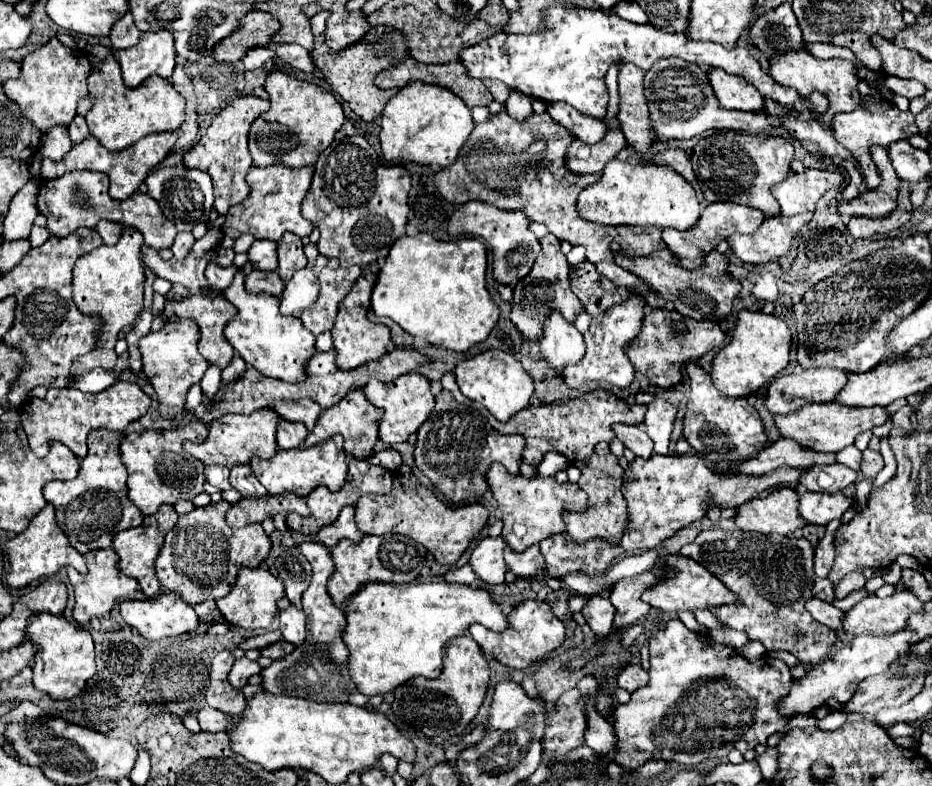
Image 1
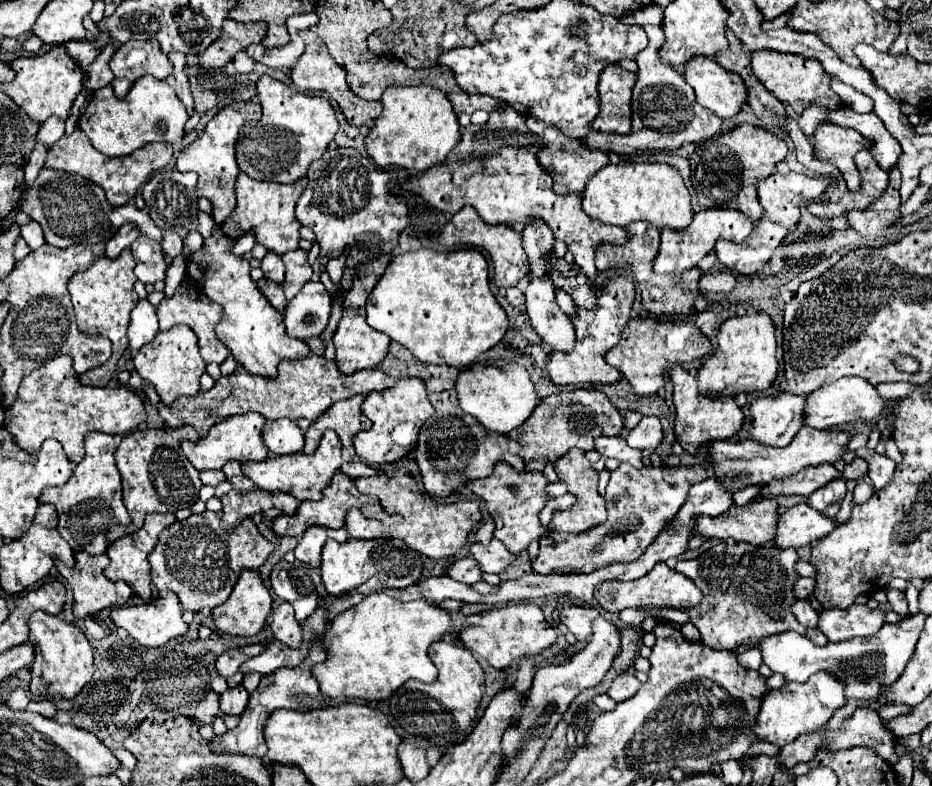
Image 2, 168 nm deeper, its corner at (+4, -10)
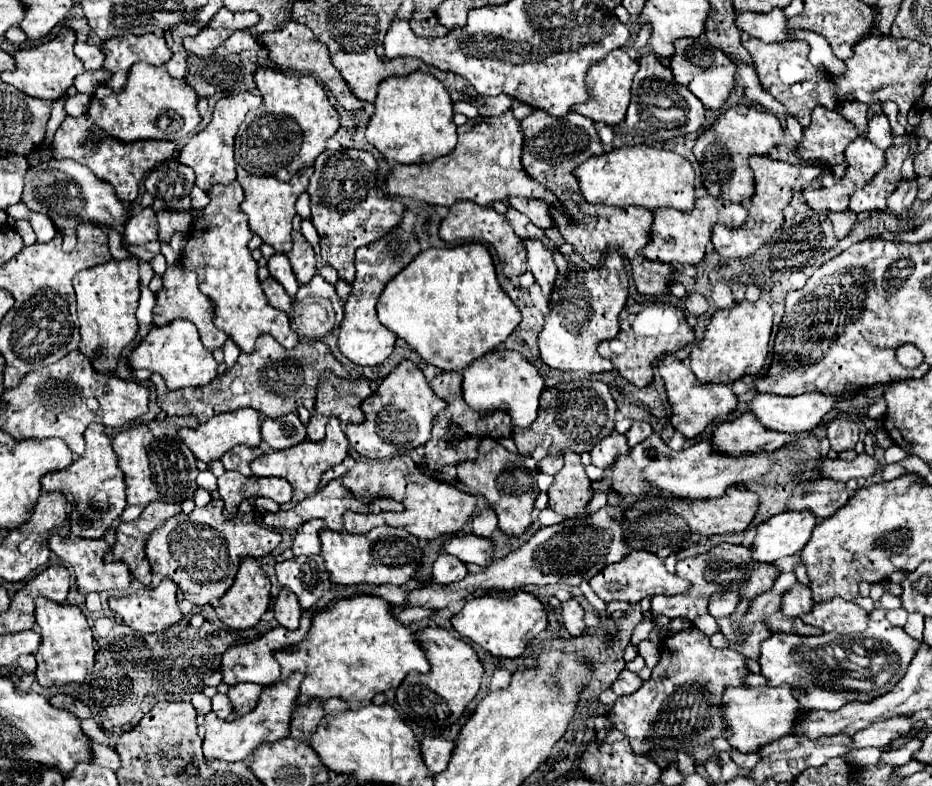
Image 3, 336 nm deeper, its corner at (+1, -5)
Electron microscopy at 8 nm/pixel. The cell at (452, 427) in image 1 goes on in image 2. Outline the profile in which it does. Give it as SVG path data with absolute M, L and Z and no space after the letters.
M454 389L432 393L428 397L434 407L434 415L420 429L414 459L420 469L424 487L432 497L448 499L456 493L458 485L464 485L480 477L488 477L494 471L496 461L500 461L506 453L516 455L520 451L520 445L516 441L508 439L506 435L500 437L500 433L484 429L472 415L464 413L458 405Z

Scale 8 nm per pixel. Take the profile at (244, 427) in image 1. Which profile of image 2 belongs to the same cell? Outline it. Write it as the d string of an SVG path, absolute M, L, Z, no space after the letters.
M244 413L236 417L228 417L220 421L216 427L208 431L208 435L196 443L184 441L182 451L186 459L198 469L198 471L208 471L208 469L222 469L228 461L266 461L268 459L268 449L262 439L262 429L266 425L266 419L260 417L260 413Z

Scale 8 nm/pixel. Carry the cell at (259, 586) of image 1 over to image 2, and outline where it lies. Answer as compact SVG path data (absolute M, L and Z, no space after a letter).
M244 571L240 573L236 585L234 585L234 591L232 595L228 597L226 603L218 605L214 611L212 611L212 617L214 617L214 623L216 627L222 631L222 633L228 633L228 635L242 635L242 637L254 637L262 631L268 615L272 613L272 595L270 591L264 587L262 583L262 577L258 571Z

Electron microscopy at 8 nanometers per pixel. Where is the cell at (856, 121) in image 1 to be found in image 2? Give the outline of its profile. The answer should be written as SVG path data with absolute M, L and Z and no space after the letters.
M822 123L814 133L816 157L834 163L850 191L858 191L862 187L860 171L854 165L854 155L864 147L870 149L872 141L862 137L862 133L856 133L856 129Z

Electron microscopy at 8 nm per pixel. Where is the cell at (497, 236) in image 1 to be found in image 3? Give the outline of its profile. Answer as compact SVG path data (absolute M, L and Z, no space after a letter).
M457 202L449 208L449 216L441 222L439 226L439 236L445 242L453 240L469 240L469 242L481 242L481 244L491 244L497 252L497 256L505 262L503 274L507 278L521 276L527 270L527 256L523 248L523 240L515 236L513 228L503 220L503 214L495 212L491 206L477 206L473 202Z

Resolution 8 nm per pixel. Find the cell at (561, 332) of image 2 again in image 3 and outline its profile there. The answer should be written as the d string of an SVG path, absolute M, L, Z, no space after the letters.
M531 238L525 240L525 250L527 250L529 270L533 272L535 280L541 284L543 294L551 296L551 288L553 288L555 276L557 276L553 252L541 240L531 240Z

